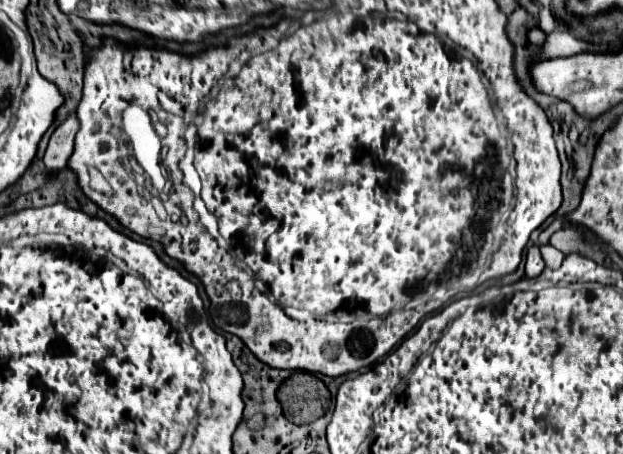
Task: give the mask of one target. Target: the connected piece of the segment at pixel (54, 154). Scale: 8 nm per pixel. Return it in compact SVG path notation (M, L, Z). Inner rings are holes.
M57 127L49 139L49 147L45 151L45 167L47 171L61 171L67 165L67 159L73 153L73 127Z

